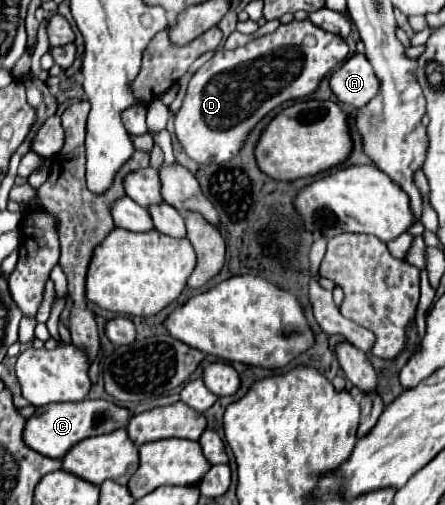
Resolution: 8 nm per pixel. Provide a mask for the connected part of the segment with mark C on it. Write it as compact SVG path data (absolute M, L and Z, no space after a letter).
M79 400L79 402L57 402L51 406L41 406L37 412L27 420L23 440L27 446L37 450L49 458L63 458L75 444L85 438L111 434L119 428L125 428L131 420L131 410L117 406L109 400Z

